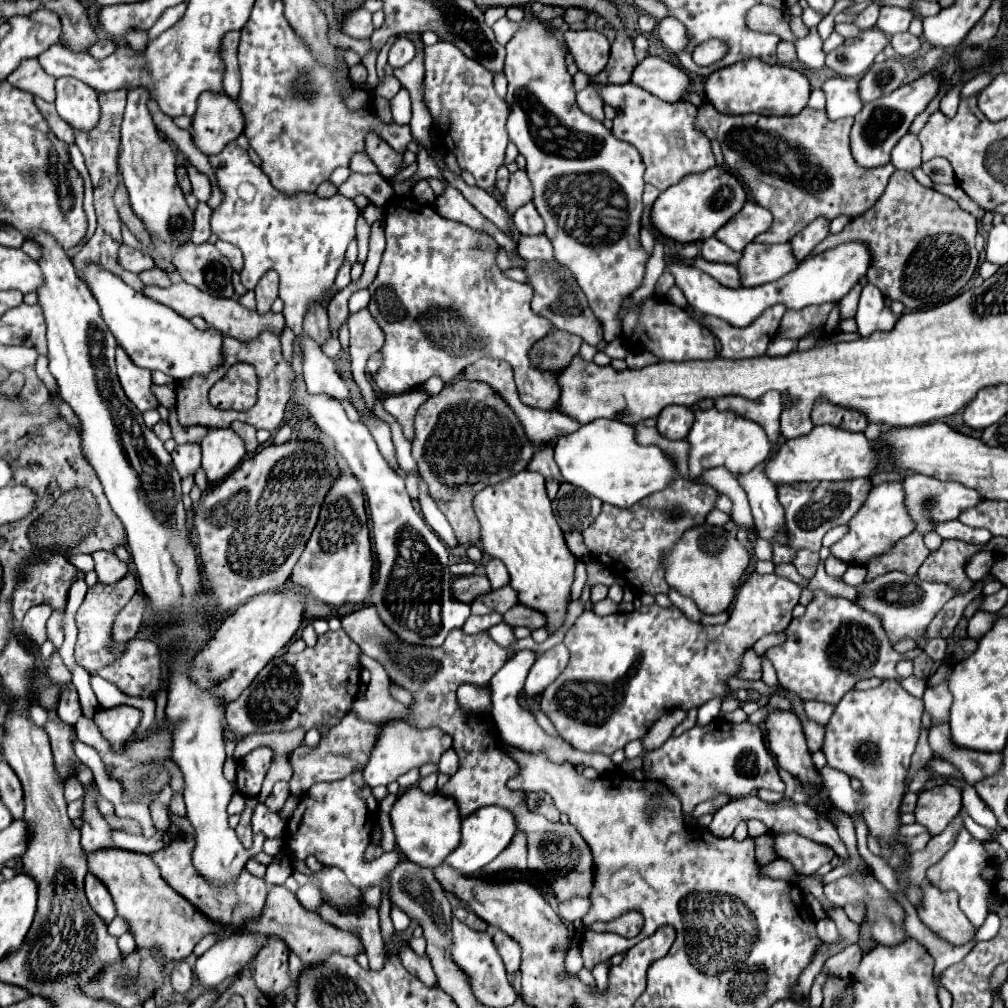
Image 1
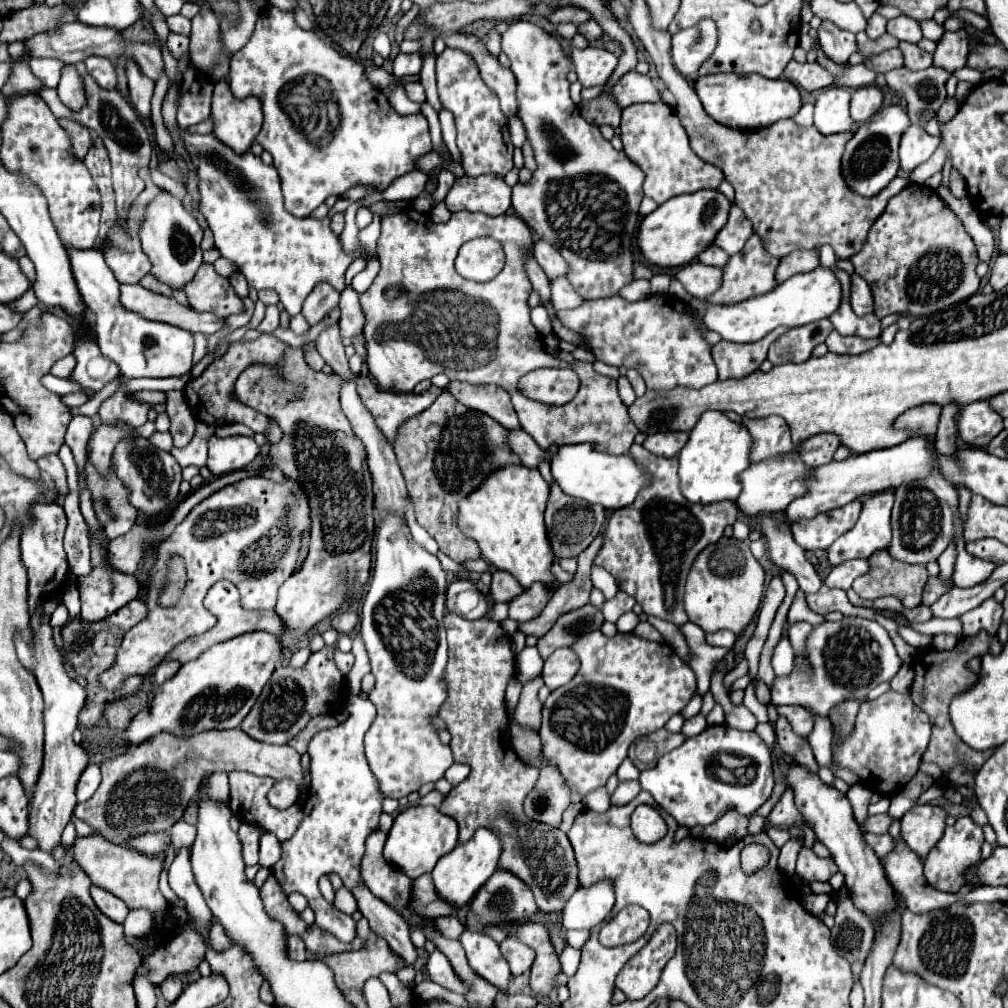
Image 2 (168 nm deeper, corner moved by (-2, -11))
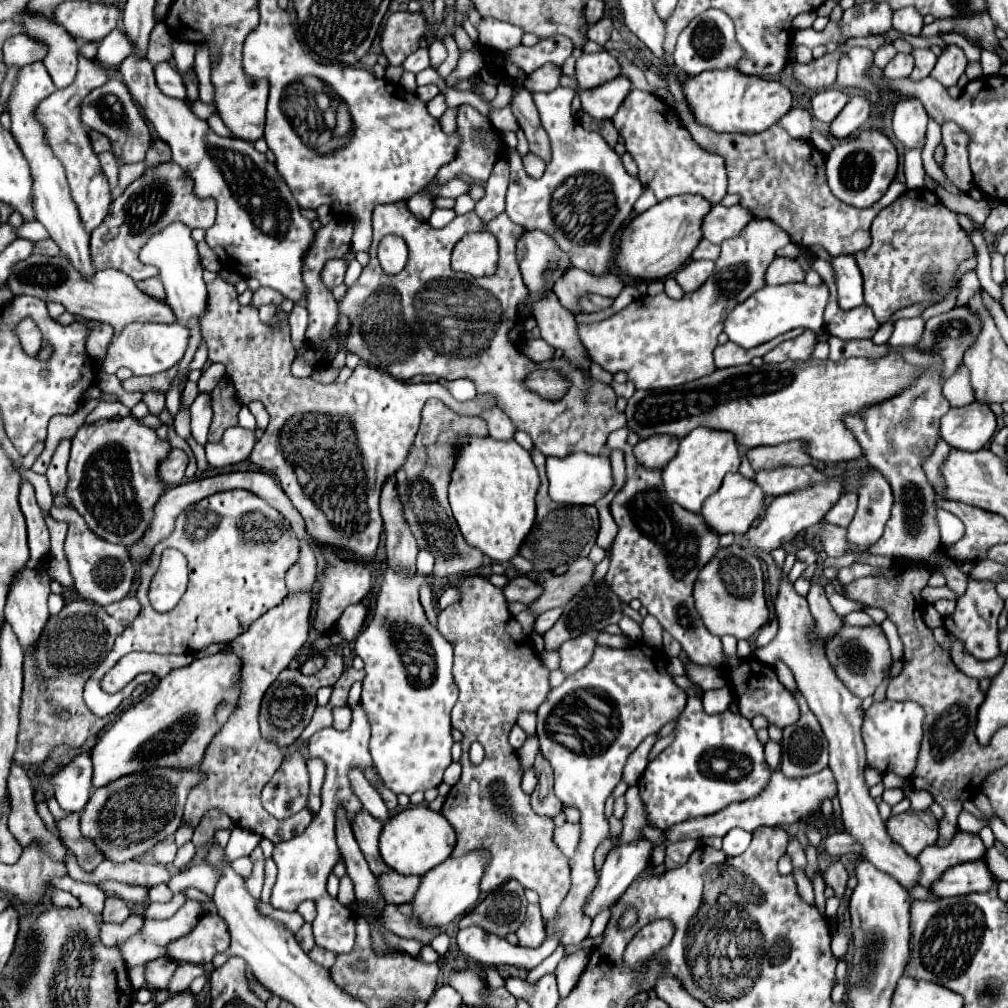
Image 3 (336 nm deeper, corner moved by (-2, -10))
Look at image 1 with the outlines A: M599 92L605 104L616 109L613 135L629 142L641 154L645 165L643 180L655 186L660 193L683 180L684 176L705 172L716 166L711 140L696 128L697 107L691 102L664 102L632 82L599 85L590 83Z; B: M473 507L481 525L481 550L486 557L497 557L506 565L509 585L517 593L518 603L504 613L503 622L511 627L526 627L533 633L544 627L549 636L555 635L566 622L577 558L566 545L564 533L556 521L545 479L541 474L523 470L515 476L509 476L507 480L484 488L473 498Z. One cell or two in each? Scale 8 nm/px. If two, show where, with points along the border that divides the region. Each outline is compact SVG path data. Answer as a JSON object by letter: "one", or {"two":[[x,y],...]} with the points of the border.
{"A":"one","B":{"two":[[518,603],[539,611],[544,617],[543,626]]}}

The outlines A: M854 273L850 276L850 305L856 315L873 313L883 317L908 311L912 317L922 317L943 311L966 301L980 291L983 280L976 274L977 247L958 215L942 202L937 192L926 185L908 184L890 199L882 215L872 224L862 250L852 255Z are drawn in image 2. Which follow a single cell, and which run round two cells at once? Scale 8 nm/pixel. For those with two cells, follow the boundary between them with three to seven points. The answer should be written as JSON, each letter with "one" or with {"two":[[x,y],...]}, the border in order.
{"A":{"two":[[854,272],[867,282],[871,290],[873,312]]}}

